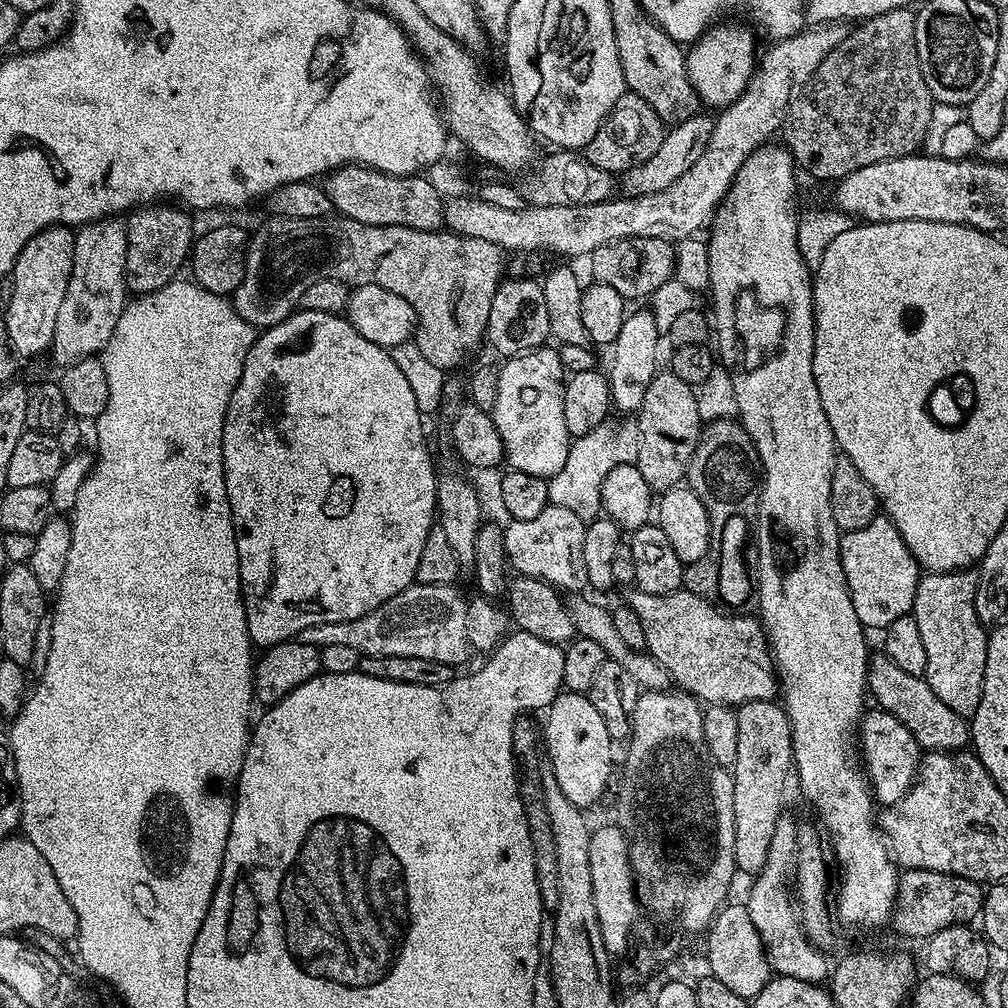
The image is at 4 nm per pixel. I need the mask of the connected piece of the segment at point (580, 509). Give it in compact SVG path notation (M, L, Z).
M604 421L589 434L575 437L569 445L562 470L548 480L549 503L573 511L585 522L595 519L601 511L601 486L608 472L617 465L635 463L637 458L640 445L637 429L612 423Z

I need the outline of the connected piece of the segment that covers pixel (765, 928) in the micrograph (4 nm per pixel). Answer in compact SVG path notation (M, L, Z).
M788 814L781 815L776 824L776 833L770 842L770 854L764 869L755 877L748 892L746 907L754 930L758 930L764 943L764 953L768 955L768 965L777 976L798 978L802 982L823 985L830 976L830 960L823 951L813 944L800 923L800 913L794 903L794 892L790 885L794 880L794 861L798 847L798 827Z

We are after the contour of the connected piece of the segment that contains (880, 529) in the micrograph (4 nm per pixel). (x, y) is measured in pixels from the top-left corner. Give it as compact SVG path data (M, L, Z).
M878 514L870 526L843 533L840 537L840 557L842 570L846 574L846 586L854 602L854 614L858 614L865 629L883 630L894 622L894 618L911 613L922 569L910 554L906 542L902 542L902 534L888 521L887 516Z

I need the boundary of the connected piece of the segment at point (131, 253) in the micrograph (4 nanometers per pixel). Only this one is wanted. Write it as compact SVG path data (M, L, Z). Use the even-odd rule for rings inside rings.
M168 202L141 206L127 217L128 241L126 242L126 286L129 293L147 294L173 283L180 267L187 265L194 243L192 220L183 207Z

